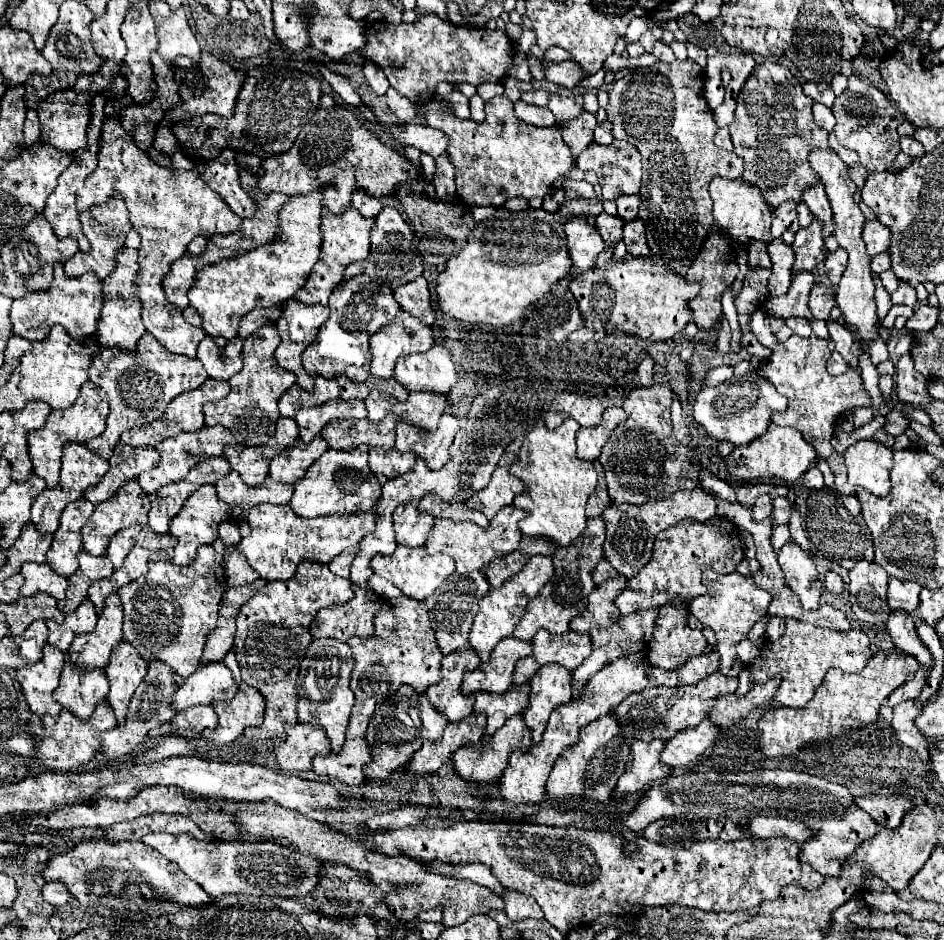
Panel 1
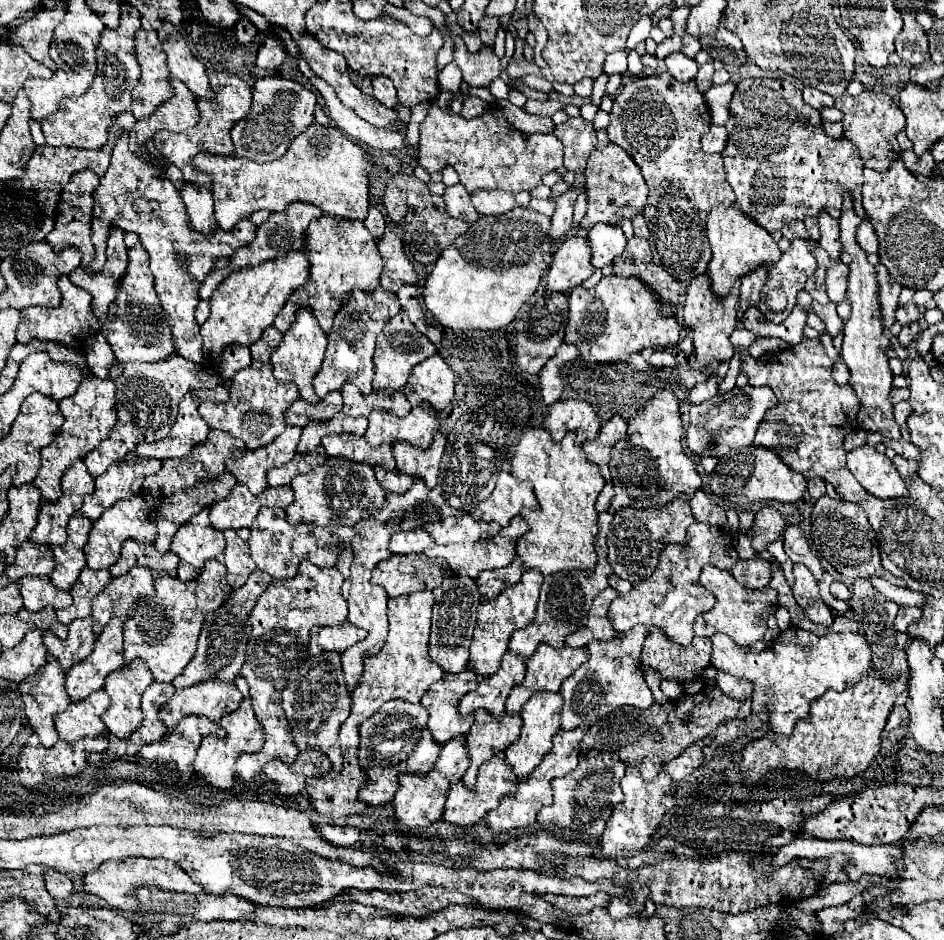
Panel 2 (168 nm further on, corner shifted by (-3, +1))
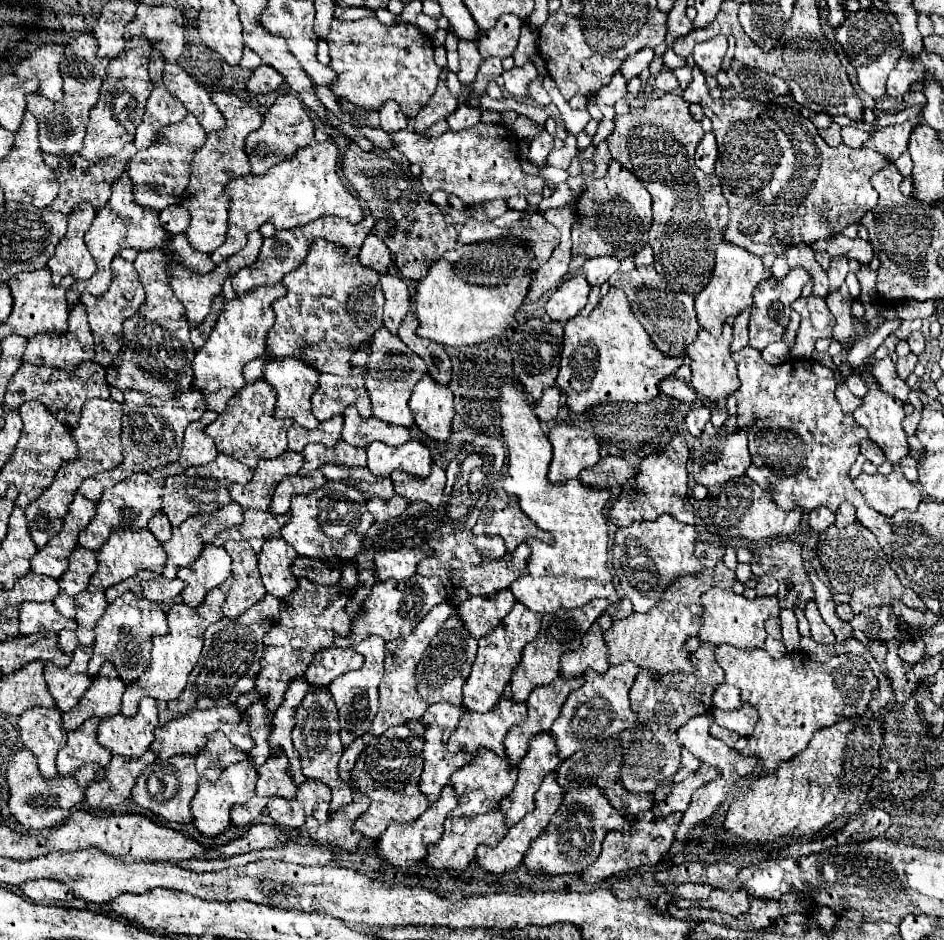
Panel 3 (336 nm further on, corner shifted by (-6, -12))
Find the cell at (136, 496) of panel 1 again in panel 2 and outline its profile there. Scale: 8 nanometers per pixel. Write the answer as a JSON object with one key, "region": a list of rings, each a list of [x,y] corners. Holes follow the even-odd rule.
{"region":[[[134,496],[132,500],[124,500],[120,504],[114,504],[112,508],[108,508],[108,512],[104,512],[104,516],[100,516],[94,522],[94,528],[90,532],[90,540],[84,546],[84,554],[88,560],[88,568],[92,570],[100,570],[100,568],[110,568],[112,564],[116,564],[122,544],[124,540],[136,540],[142,544],[152,544],[156,540],[156,510],[148,508],[144,502],[144,496]]]}

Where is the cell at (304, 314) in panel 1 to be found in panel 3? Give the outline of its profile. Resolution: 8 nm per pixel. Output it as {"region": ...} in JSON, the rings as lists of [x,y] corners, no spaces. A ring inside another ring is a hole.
{"region":[[[285,357],[285,359],[271,359],[265,365],[265,373],[263,379],[275,387],[277,391],[277,405],[275,405],[275,417],[291,417],[295,423],[299,423],[305,429],[315,429],[319,425],[319,421],[315,419],[315,415],[311,413],[311,395],[317,389],[317,381],[319,381],[319,371],[303,361],[301,357]]]}

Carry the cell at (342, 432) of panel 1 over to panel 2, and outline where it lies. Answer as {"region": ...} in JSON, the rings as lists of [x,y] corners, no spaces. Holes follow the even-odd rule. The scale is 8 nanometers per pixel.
{"region":[[[328,436],[322,446],[326,456],[346,458],[350,462],[364,462],[370,466],[382,466],[384,470],[396,470],[392,448],[372,448],[368,442],[356,436]]]}

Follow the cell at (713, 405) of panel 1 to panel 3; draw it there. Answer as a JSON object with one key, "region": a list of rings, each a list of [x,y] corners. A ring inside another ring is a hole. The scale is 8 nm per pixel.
{"region":[[[707,423],[703,433],[695,439],[691,447],[691,471],[693,479],[705,487],[719,485],[729,481],[731,477],[743,475],[751,463],[751,455],[747,449],[747,429],[735,429],[733,433],[723,429],[713,429],[713,423]]]}

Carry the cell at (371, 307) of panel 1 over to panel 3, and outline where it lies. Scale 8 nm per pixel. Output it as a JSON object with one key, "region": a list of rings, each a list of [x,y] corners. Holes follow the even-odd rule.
{"region":[[[369,341],[367,345],[355,349],[355,353],[351,355],[349,377],[335,377],[329,373],[321,373],[319,389],[311,397],[313,415],[319,421],[343,413],[349,405],[355,405],[361,417],[371,415],[371,399],[367,397],[367,387],[363,381],[367,371],[367,357],[369,357]]]}

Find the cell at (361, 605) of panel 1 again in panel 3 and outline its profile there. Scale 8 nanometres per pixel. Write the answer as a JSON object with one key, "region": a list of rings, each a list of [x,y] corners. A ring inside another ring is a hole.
{"region":[[[339,647],[319,649],[311,665],[307,667],[305,677],[313,685],[329,685],[335,677],[353,669],[361,669],[361,665],[363,655],[357,653],[355,649],[339,649]]]}

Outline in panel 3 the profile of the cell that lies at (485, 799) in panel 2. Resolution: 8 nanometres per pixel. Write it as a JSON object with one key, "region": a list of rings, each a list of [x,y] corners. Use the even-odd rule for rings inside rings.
{"region":[[[493,809],[491,813],[481,813],[479,817],[447,817],[445,833],[435,845],[431,845],[427,849],[425,861],[439,871],[447,871],[451,875],[461,875],[463,869],[475,859],[475,849],[481,843],[495,847],[499,843],[499,839],[507,833],[507,829],[509,827],[507,827],[507,821],[505,821],[501,809]]]}

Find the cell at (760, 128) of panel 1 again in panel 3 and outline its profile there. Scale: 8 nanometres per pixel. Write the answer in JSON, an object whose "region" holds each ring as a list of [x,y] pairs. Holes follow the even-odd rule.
{"region":[[[695,65],[693,69],[693,81],[689,83],[689,87],[683,91],[683,99],[687,103],[701,103],[701,105],[707,105],[707,117],[713,121],[713,133],[717,137],[717,145],[719,145],[719,157],[717,157],[717,163],[715,163],[715,175],[721,179],[721,185],[723,185],[723,195],[727,197],[729,201],[729,209],[731,209],[731,219],[729,219],[729,225],[725,229],[725,241],[731,241],[755,255],[765,255],[765,253],[771,253],[771,251],[783,251],[791,245],[797,245],[797,243],[815,243],[819,239],[827,239],[827,237],[833,237],[833,235],[839,235],[847,225],[851,223],[859,223],[861,217],[875,207],[877,203],[877,191],[871,187],[869,179],[875,171],[883,169],[887,165],[887,157],[879,157],[879,153],[875,153],[873,149],[853,149],[849,145],[841,143],[838,148],[829,147],[821,137],[819,137],[819,131],[817,127],[805,119],[801,115],[799,109],[793,109],[793,107],[781,107],[781,105],[759,105],[759,103],[751,103],[747,99],[741,99],[741,97],[731,97],[731,99],[713,99],[709,93],[707,93],[707,85],[705,85],[705,79],[703,79],[703,73],[699,73],[699,67]]]}

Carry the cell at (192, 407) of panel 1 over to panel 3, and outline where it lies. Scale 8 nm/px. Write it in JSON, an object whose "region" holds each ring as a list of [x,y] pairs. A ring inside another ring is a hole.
{"region":[[[205,411],[199,421],[187,425],[179,461],[171,463],[171,465],[165,465],[165,467],[159,467],[159,469],[151,469],[151,471],[147,471],[147,473],[149,473],[151,477],[155,477],[155,479],[165,479],[165,477],[169,477],[169,475],[177,475],[177,473],[185,471],[187,467],[207,465],[207,463],[215,461],[217,449],[215,449],[215,443],[211,441],[211,437],[205,435],[205,427],[207,427],[209,423],[213,423],[217,417],[219,417],[219,413],[215,413],[215,411]]]}

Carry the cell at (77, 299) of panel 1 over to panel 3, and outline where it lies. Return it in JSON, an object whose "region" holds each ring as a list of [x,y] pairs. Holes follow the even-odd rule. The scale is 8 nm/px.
{"region":[[[83,303],[73,305],[69,313],[69,329],[63,335],[57,333],[37,333],[35,337],[29,337],[23,361],[35,363],[35,365],[47,365],[47,367],[59,367],[65,371],[77,369],[85,361],[93,361],[95,351],[93,351],[93,335],[87,323],[87,311],[83,309]]]}

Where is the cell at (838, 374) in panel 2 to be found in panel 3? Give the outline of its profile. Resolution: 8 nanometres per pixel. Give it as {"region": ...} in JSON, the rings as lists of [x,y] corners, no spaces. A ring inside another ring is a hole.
{"region":[[[839,383],[839,385],[837,385],[835,397],[837,397],[837,401],[841,403],[841,407],[843,407],[845,413],[853,413],[853,411],[861,405],[861,399],[855,397],[855,395],[849,391],[849,387],[847,387],[845,383]]]}

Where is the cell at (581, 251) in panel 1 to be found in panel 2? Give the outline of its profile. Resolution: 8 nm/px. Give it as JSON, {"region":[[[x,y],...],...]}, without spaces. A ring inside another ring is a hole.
{"region":[[[582,236],[566,238],[556,254],[552,256],[552,266],[546,274],[548,292],[570,292],[580,286],[586,278],[594,274],[594,266],[590,264],[590,248],[588,240]]]}

